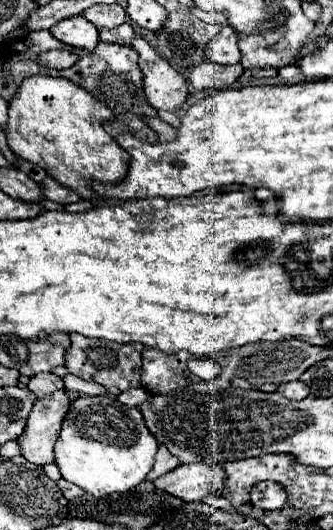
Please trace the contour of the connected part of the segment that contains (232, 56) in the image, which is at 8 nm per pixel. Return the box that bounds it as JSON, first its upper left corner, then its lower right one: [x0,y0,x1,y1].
[208,27,240,65]

